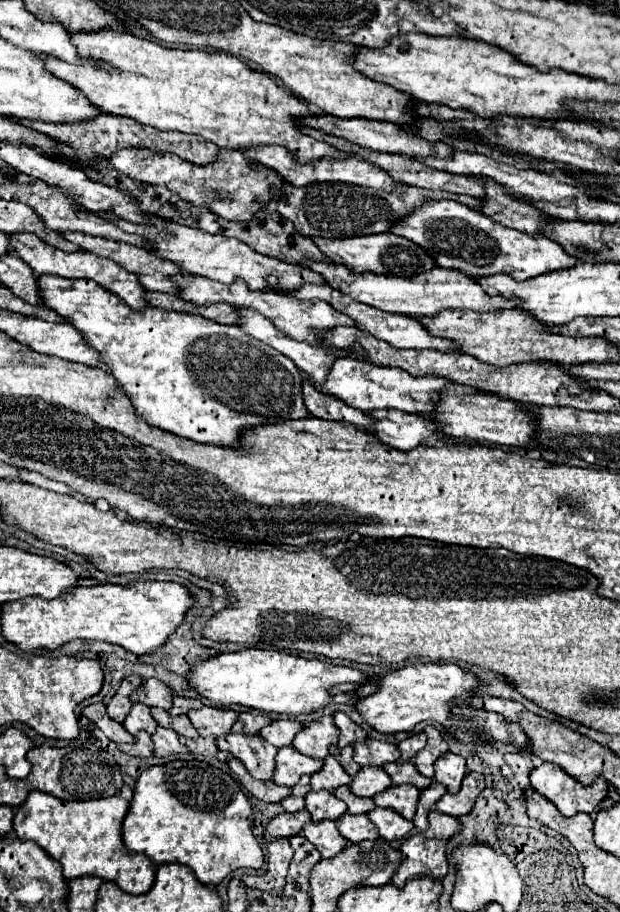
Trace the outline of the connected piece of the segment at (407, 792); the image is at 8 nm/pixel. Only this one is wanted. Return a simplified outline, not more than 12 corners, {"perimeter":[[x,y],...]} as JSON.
{"perimeter":[[390,787],[374,797],[404,819],[416,813],[420,791]]}

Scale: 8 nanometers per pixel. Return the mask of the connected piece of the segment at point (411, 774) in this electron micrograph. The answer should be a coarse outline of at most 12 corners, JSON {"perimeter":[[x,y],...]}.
{"perimeter":[[410,761],[388,763],[384,771],[394,785],[410,783],[420,791],[432,785],[432,779],[418,773]]}

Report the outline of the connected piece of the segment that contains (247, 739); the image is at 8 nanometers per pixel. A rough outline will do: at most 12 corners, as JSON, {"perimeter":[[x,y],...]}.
{"perimeter":[[224,735],[234,755],[254,779],[272,781],[278,749],[260,735]]}

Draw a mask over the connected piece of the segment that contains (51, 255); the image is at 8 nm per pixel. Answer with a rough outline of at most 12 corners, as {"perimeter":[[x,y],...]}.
{"perimeter":[[12,233],[8,251],[34,273],[92,279],[142,309],[134,275],[94,253],[58,251],[34,233]]}

